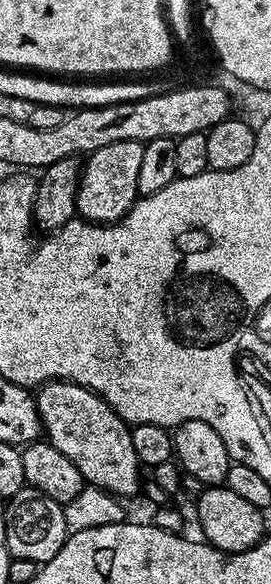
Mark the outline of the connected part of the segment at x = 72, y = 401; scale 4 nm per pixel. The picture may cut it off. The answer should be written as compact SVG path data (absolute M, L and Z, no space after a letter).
M48 381L34 394L34 399L39 408L39 418L43 421L46 440L50 441L53 447L57 447L61 455L66 455L72 461L73 467L81 471L88 486L114 494L119 499L131 497L138 491L141 466L137 459L137 451L133 451L131 431L128 422L122 421L111 410L109 403L102 401L92 389L74 385L72 381Z

